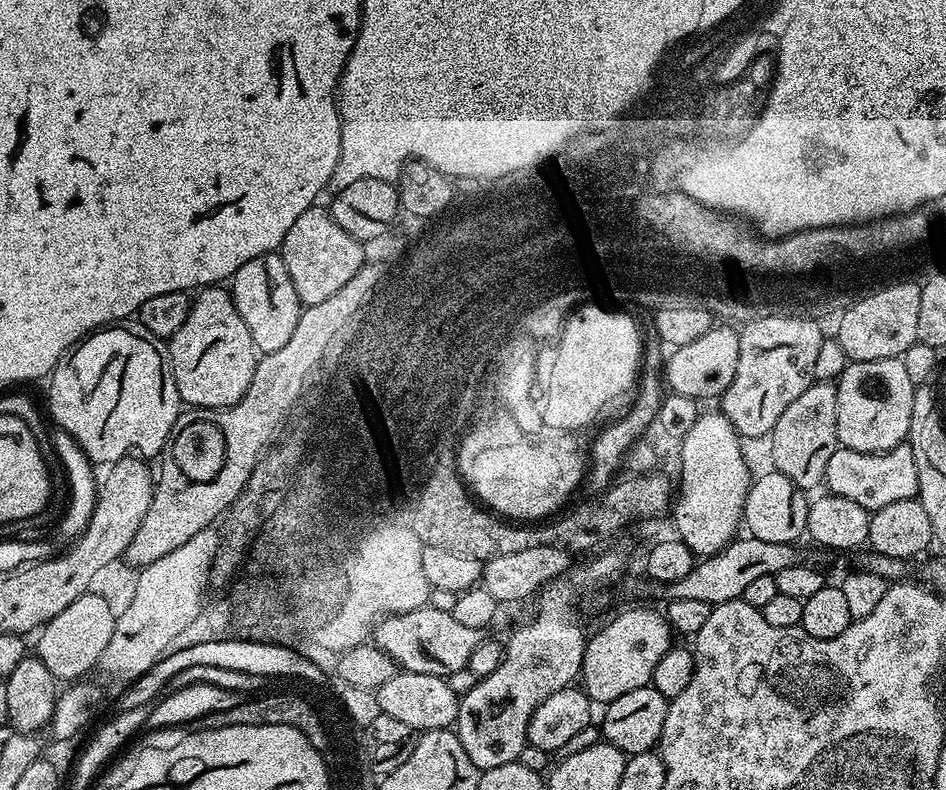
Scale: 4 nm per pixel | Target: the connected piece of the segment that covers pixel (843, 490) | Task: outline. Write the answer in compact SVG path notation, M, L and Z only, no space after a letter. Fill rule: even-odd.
M907 442L885 452L859 452L836 447L826 465L822 484L831 495L850 498L850 502L858 502L858 506L868 509L869 513L890 506L890 502L917 499L918 466L914 450Z

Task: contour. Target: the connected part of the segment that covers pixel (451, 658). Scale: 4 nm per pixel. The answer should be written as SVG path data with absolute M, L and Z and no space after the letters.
M425 606L418 610L410 610L404 612L400 616L393 616L385 619L383 623L375 629L374 643L377 648L386 650L386 654L390 654L390 658L396 660L397 665L405 672L417 672L418 674L434 674L447 678L450 674L454 674L458 670L468 667L470 662L470 654L474 650L478 650L482 639L481 630L470 630L466 626L461 626L457 620L452 617L451 611L440 608L432 608L433 606Z

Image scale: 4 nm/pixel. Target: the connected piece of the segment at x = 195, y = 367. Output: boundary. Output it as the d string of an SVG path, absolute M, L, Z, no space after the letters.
M209 286L199 289L190 306L190 314L186 314L186 322L182 322L181 328L170 337L167 345L178 394L185 405L194 408L228 408L238 403L242 394L246 394L250 378L254 378L258 359L254 338L250 338L250 330L246 330L246 322L242 322L242 314L238 314L227 287Z

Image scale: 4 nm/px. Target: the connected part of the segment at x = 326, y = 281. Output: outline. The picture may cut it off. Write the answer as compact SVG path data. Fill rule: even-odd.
M313 206L299 216L290 226L286 238L279 246L279 254L286 262L286 270L294 281L294 290L298 290L301 305L307 306L314 302L322 302L330 298L337 290L342 290L354 274L365 264L365 245L355 240L338 222L334 222L331 211Z

